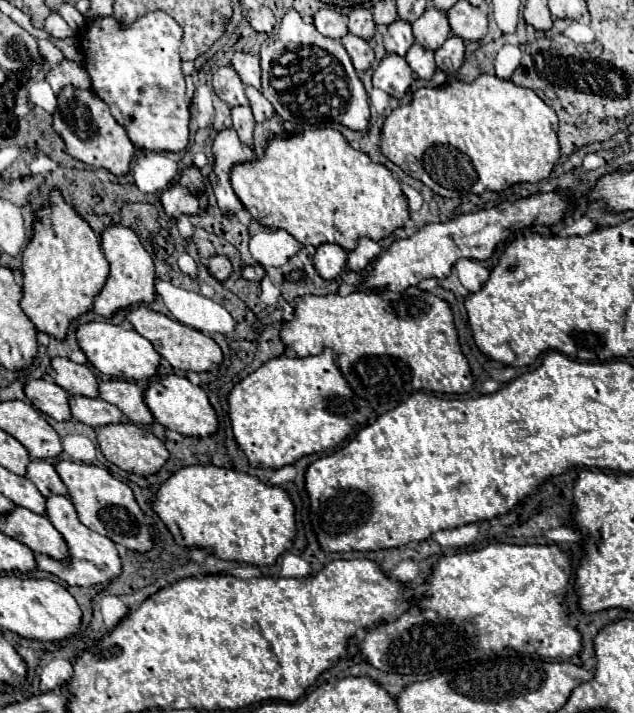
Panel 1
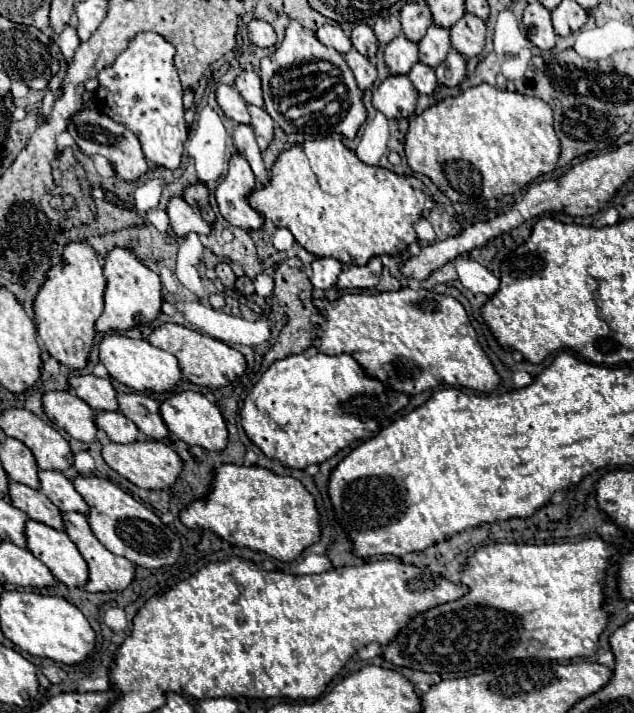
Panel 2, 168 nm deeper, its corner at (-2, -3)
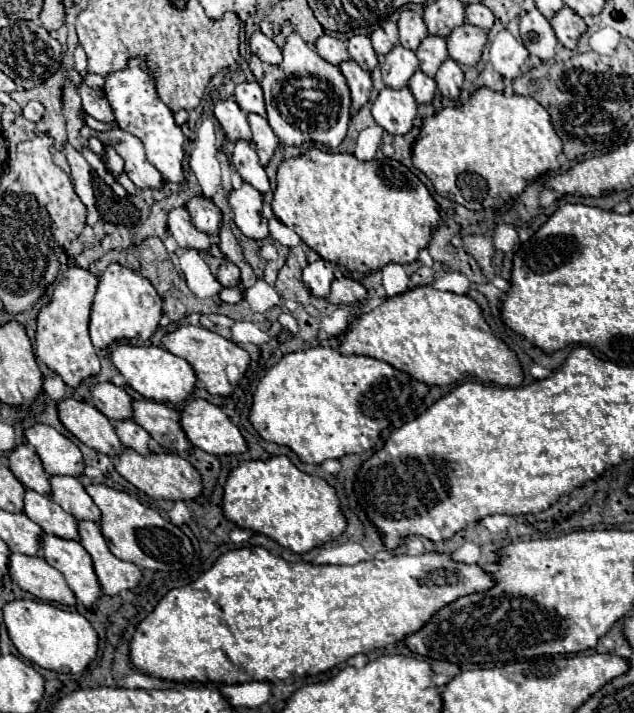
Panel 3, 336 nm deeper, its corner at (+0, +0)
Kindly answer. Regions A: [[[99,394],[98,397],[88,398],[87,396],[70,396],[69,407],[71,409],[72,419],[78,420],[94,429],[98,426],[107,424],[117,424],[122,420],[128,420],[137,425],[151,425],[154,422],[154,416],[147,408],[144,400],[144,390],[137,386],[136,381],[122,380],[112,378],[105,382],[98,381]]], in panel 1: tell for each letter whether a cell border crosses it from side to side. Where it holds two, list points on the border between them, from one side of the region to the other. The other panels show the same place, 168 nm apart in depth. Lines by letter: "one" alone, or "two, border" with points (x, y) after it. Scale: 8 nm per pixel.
A: two, border (97, 397), (112, 403), (121, 412), (123, 418)

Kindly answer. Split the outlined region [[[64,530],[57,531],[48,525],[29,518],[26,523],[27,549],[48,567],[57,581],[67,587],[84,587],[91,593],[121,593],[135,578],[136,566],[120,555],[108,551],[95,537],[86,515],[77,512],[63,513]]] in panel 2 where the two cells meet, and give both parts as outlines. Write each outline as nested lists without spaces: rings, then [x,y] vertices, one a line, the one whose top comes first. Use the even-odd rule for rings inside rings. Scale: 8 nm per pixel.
[[[77,512],[63,513],[64,530],[69,535],[71,541],[75,543],[89,567],[87,584],[84,589],[91,593],[121,593],[135,578],[136,566],[120,555],[115,555],[108,551],[105,546],[95,537],[86,515]]]
[[[29,518],[26,523],[27,549],[48,567],[57,581],[67,587],[84,587],[89,567],[65,530],[57,531]]]

